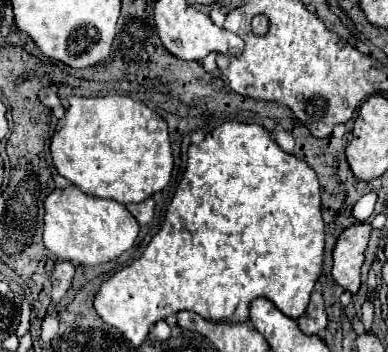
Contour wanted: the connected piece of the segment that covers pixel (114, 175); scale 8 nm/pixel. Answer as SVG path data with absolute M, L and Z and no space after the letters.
M99 96L99 98L69 98L69 108L65 116L57 122L55 134L51 138L51 156L57 172L71 180L85 194L99 198L111 198L121 204L143 202L155 192L163 190L171 182L173 154L169 146L167 122L137 100L129 96Z

